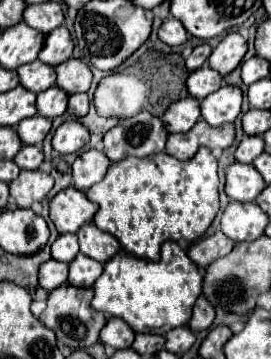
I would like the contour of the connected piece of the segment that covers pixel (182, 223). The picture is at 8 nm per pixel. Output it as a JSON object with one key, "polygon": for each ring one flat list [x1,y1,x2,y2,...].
{"polygon":[[201,148,185,162,165,152,115,162,105,178,87,190,87,198,99,204,95,214,97,228,113,234,127,252,155,262,163,242,181,238,195,242,205,234,219,212,217,186,217,160,207,148]]}

